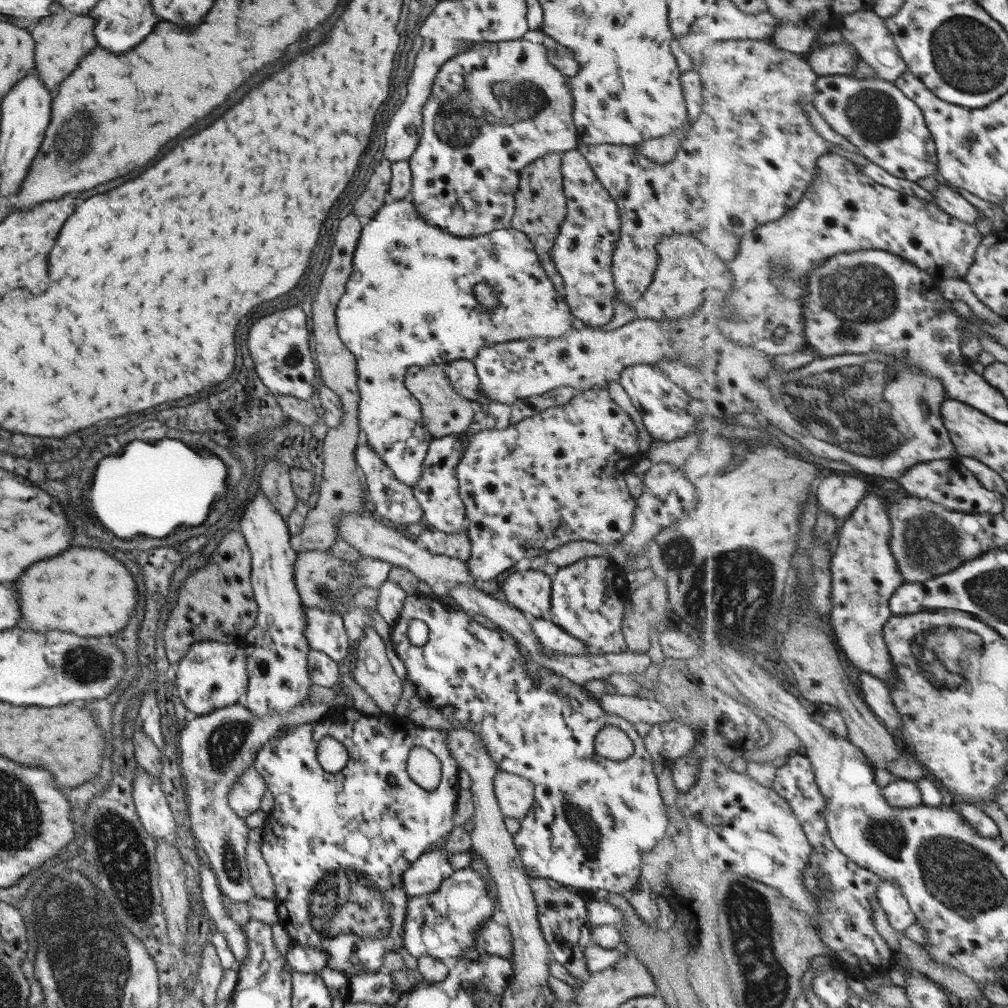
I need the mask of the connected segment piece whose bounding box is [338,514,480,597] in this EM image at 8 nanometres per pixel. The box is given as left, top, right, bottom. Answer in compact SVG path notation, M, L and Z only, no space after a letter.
M373 514L362 517L343 515L338 524L338 538L350 543L355 550L362 552L364 557L380 560L394 567L407 568L420 580L427 582L438 597L450 597L450 590L454 590L458 584L470 584L479 588L480 583L470 575L466 567L467 562L453 557L432 555L418 540L410 539L396 530L394 525L381 521Z

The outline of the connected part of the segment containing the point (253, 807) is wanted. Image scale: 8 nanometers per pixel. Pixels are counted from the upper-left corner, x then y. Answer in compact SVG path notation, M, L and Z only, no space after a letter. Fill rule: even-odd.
M254 767L247 768L228 792L228 802L234 813L240 817L250 817L260 809L262 796L266 794L266 783Z

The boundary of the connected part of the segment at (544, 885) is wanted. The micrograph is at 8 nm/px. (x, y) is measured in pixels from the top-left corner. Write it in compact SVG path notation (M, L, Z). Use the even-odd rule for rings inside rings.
M532 877L530 888L534 893L537 906L538 923L542 935L549 946L553 961L562 963L563 966L577 979L591 979L588 971L584 948L591 944L591 931L587 922L587 899L581 894L568 890L566 885L552 879Z

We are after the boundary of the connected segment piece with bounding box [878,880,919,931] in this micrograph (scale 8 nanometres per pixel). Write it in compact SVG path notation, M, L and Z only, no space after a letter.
M882 880L879 891L881 905L886 909L890 920L896 930L907 931L918 921L918 916L904 892L904 888L896 882Z

